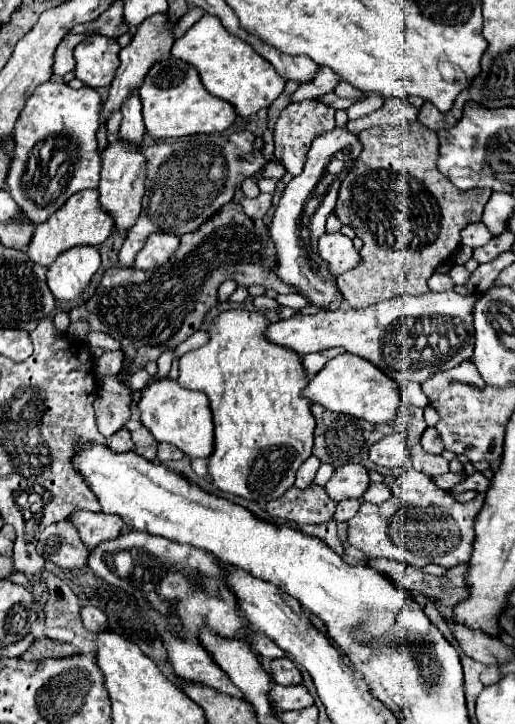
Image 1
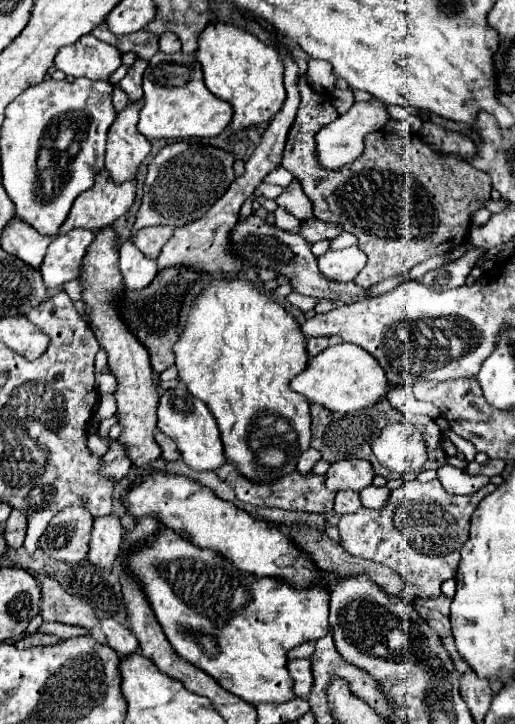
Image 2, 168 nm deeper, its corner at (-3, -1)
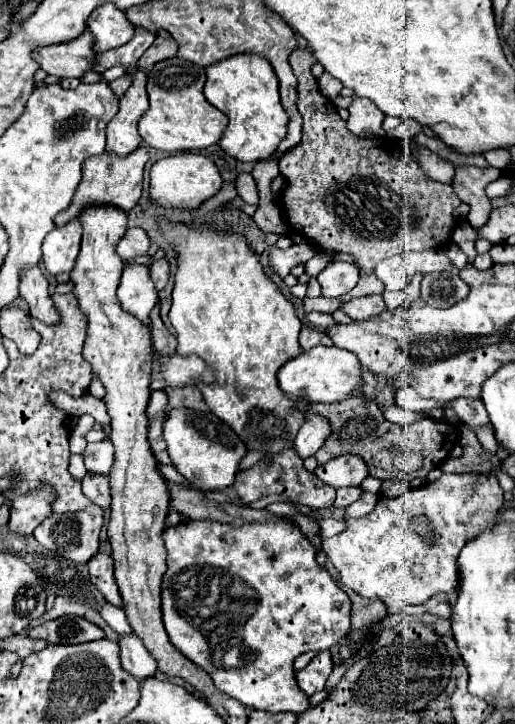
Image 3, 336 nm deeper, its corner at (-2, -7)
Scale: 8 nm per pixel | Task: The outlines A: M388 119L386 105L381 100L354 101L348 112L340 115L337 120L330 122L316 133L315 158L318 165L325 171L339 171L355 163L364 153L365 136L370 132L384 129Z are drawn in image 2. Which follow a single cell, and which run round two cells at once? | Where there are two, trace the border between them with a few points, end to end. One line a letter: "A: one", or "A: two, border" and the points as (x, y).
A: one

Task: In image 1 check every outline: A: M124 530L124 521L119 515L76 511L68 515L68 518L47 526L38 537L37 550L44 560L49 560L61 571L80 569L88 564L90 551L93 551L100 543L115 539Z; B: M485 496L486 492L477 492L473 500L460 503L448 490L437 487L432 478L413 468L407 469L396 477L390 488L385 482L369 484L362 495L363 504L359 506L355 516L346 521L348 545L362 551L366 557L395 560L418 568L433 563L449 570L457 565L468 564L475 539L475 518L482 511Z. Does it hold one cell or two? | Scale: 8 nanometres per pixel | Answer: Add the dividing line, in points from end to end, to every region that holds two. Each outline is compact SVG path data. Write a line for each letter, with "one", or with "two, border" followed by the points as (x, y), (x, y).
A: two, border (68, 517), (84, 547), (89, 552)
B: two, border (390, 488), (390, 494), (383, 502), (378, 504), (368, 501), (364, 502)

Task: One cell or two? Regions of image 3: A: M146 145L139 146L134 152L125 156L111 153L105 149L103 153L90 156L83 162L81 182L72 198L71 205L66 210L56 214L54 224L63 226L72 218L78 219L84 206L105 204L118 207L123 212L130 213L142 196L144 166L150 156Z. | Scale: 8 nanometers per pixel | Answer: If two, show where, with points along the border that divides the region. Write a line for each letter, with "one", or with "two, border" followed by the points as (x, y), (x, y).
A: one

